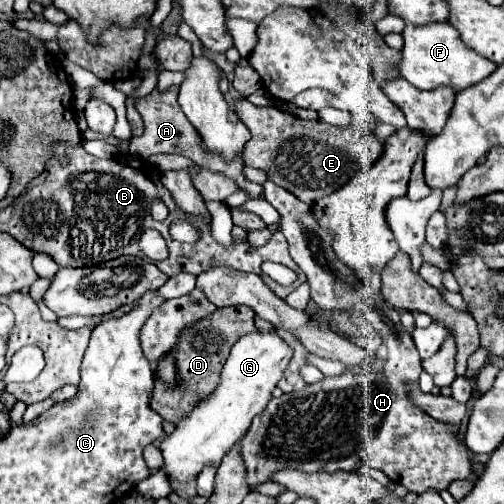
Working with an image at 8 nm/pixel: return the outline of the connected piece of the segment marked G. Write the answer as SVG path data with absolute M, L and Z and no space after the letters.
M275 328L269 332L253 332L253 334L245 334L243 338L239 338L239 342L231 348L231 354L221 370L221 380L217 384L217 388L211 392L211 396L207 400L203 400L201 404L197 404L185 418L181 418L173 430L173 434L165 436L163 442L159 444L159 450L163 454L163 472L167 474L167 478L173 482L191 482L195 480L201 470L205 466L219 466L223 456L233 448L233 444L237 444L245 432L251 426L251 420L261 414L267 406L267 402L271 400L271 392L277 386L277 382L281 380L287 364L291 358L291 348L275 334Z

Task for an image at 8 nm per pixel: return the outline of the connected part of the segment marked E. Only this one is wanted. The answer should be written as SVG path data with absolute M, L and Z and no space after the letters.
M237 100L231 106L251 130L251 140L243 150L245 164L263 170L269 180L283 186L305 204L333 194L345 186L353 174L373 166L383 154L383 144L377 140L371 126L339 128L321 120L309 122L275 106L255 106L249 100Z

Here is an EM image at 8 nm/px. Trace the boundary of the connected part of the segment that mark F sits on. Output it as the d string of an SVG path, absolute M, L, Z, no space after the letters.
M433 22L429 26L413 26L407 24L403 32L405 48L403 60L397 64L401 76L419 90L435 90L439 86L449 86L455 92L477 84L497 70L497 64L483 58L475 50L463 44L459 32L449 22Z

